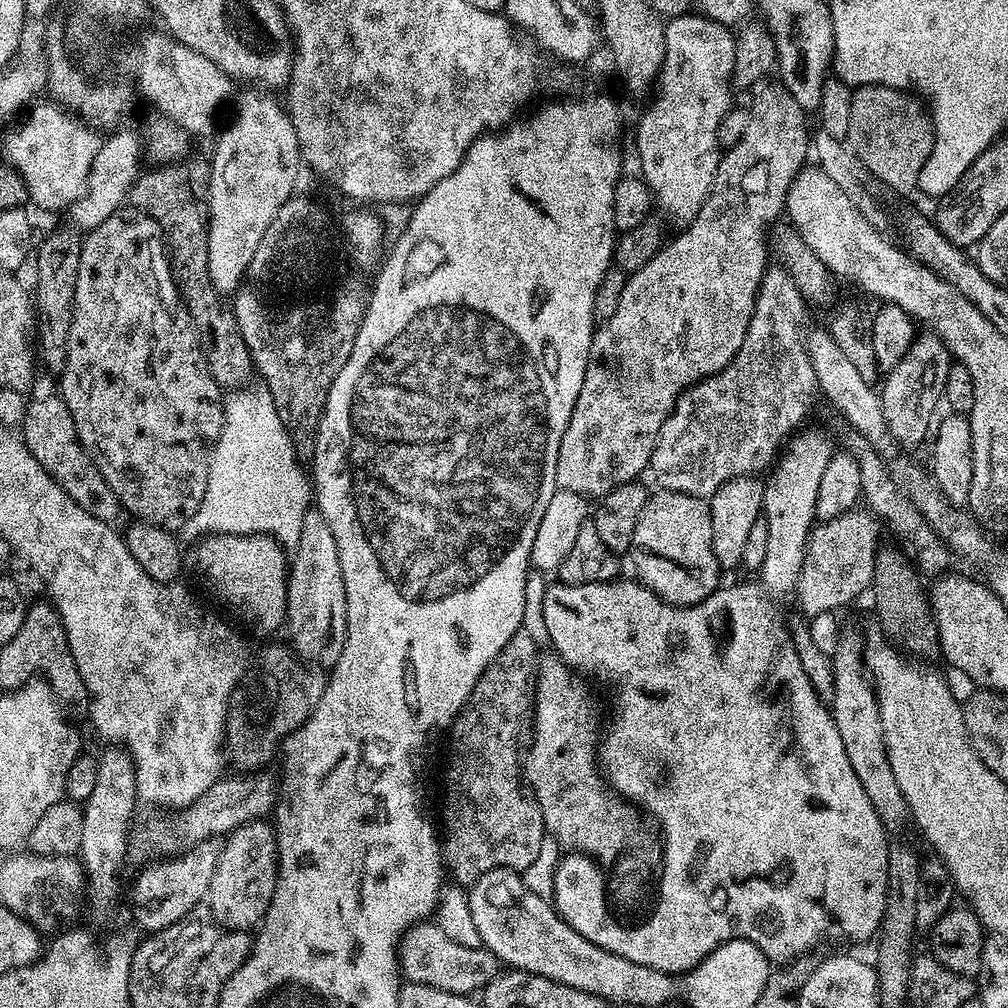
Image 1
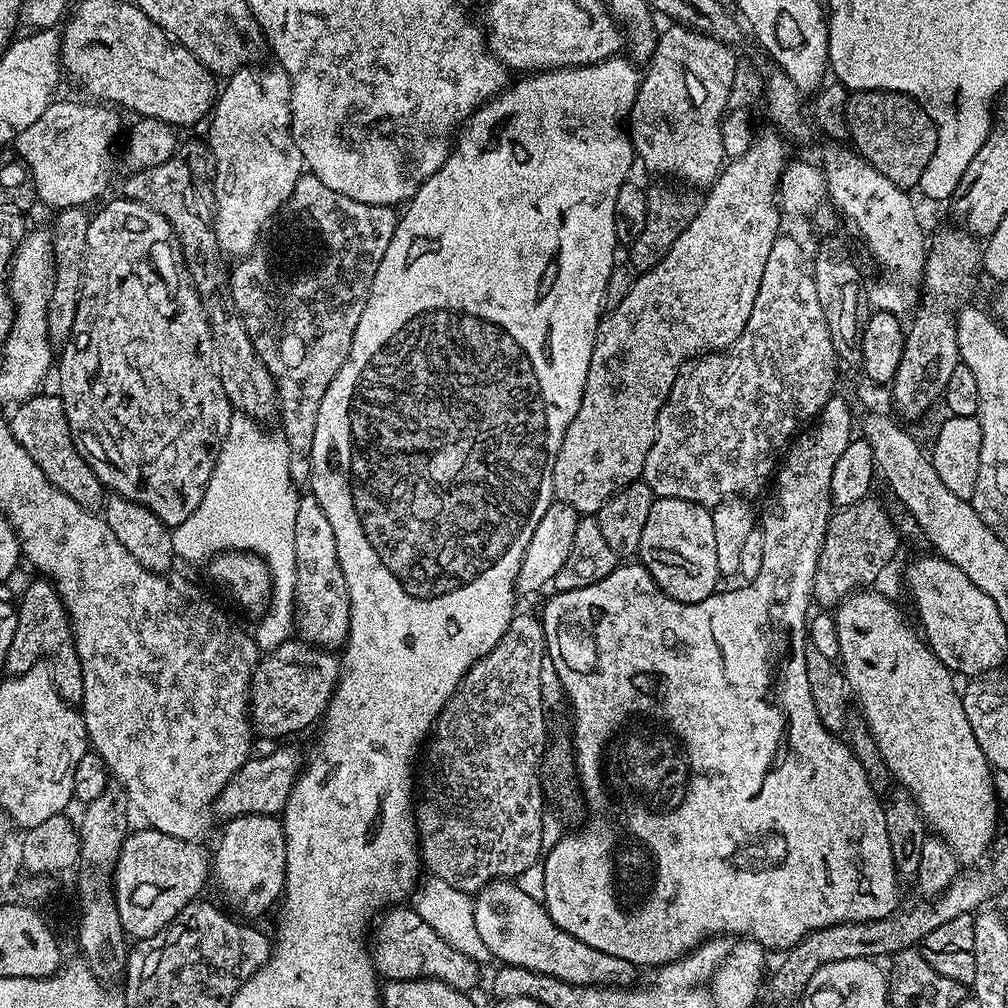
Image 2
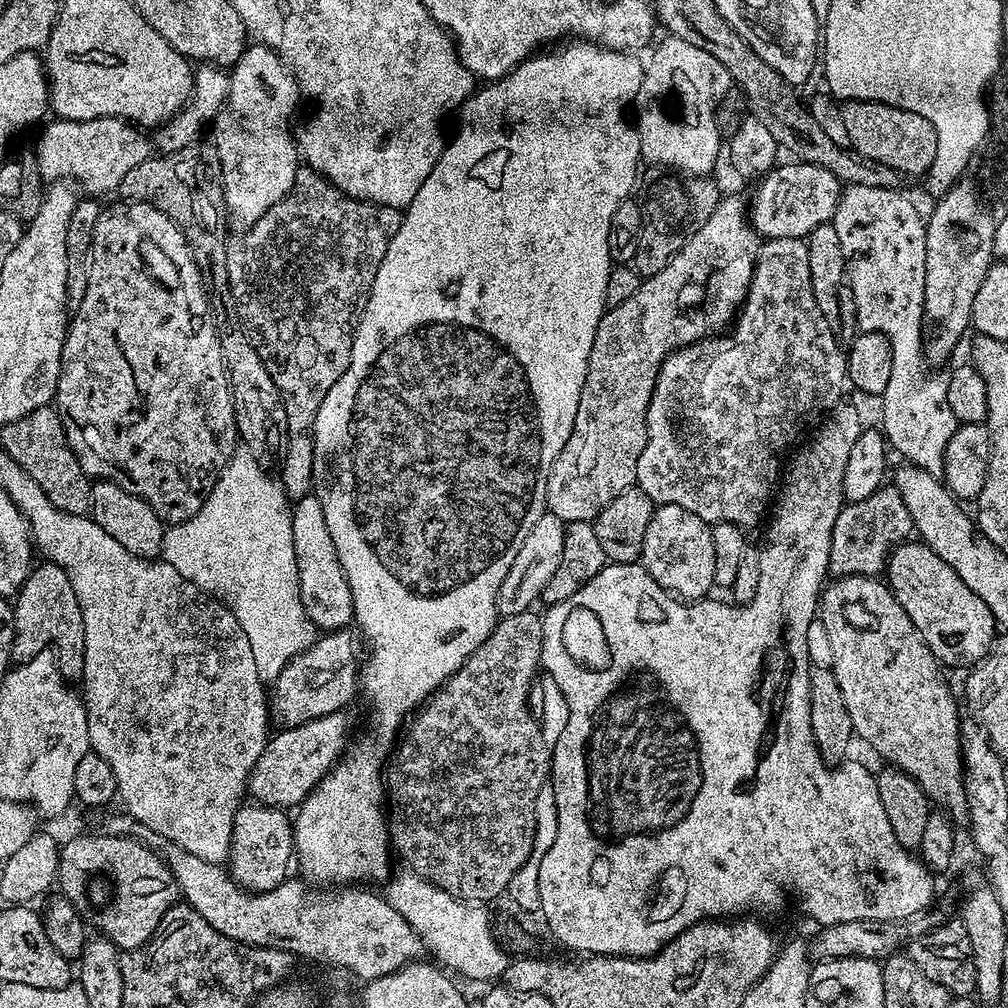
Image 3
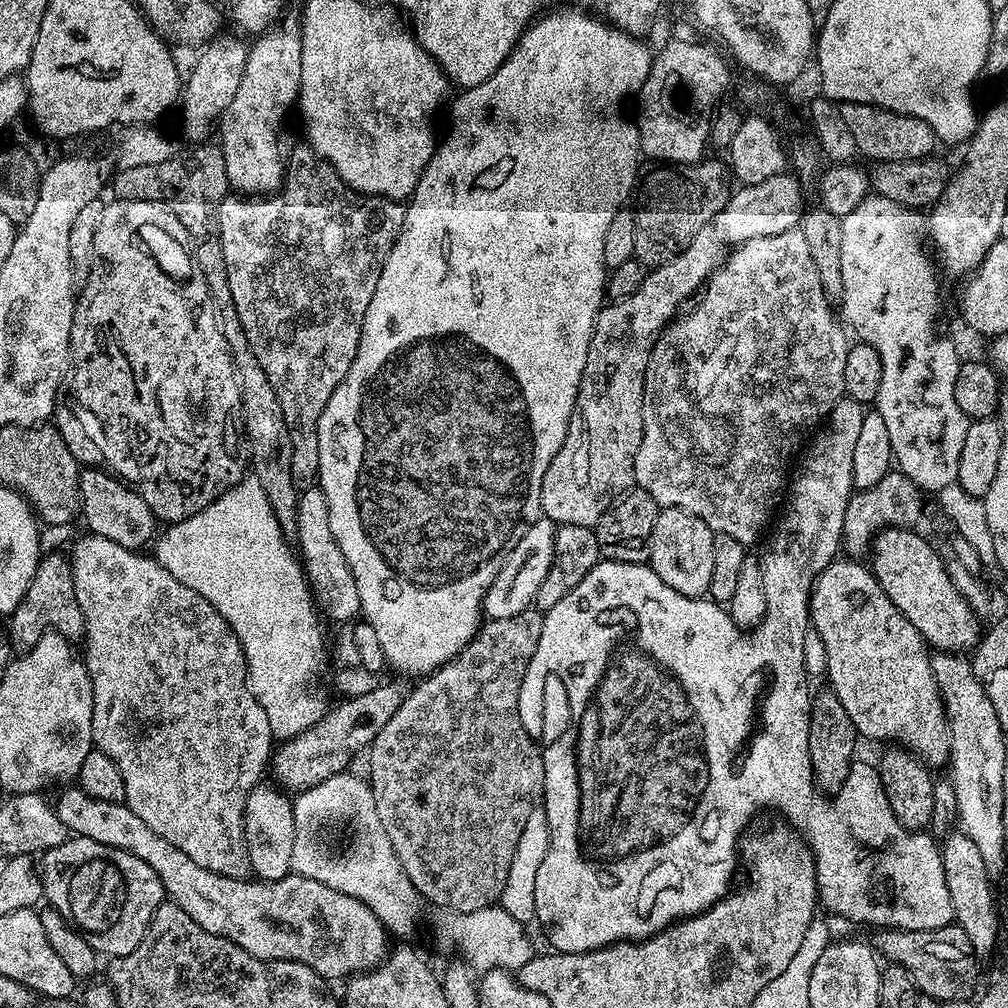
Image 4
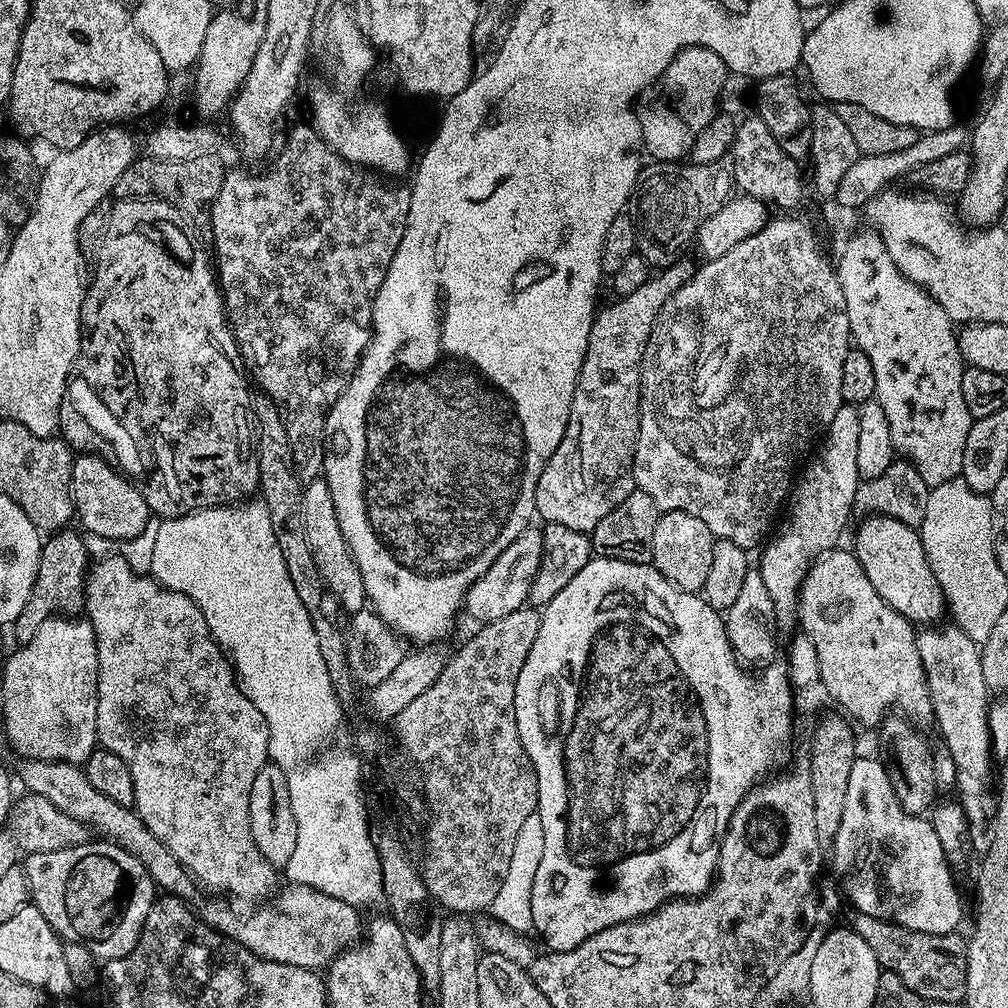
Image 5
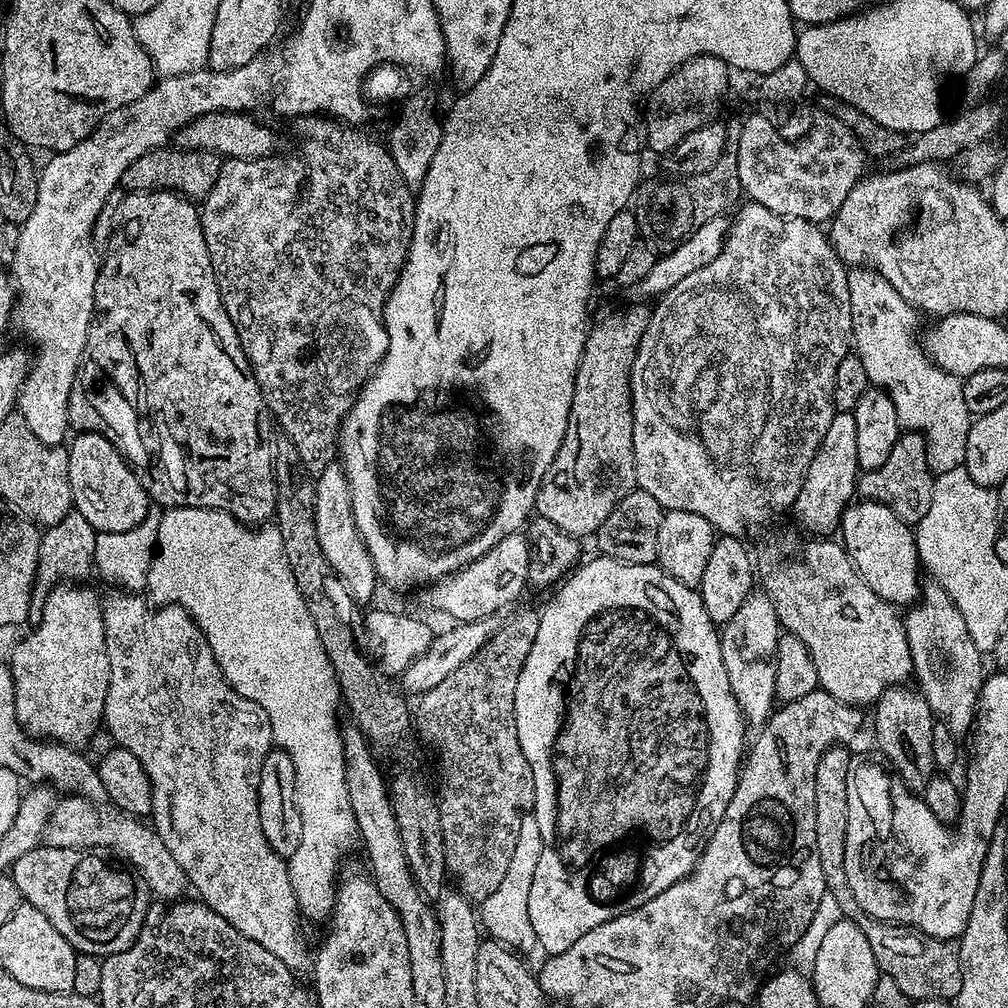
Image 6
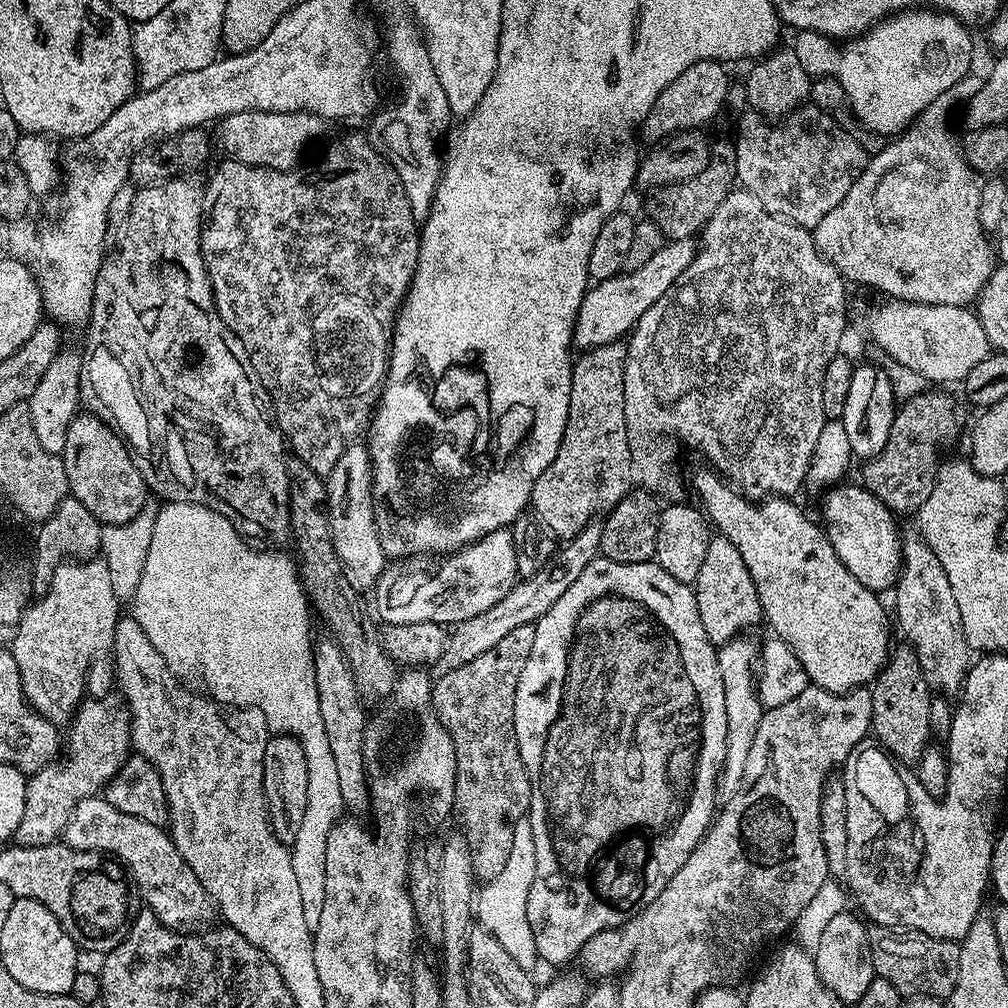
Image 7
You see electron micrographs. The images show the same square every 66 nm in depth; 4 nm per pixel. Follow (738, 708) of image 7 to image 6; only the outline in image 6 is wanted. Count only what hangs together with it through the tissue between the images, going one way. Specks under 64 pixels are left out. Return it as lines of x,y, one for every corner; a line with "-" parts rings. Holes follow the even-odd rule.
753,590
738,606
734,618
730,618
719,629
722,646
722,662
726,666
726,676
730,678
730,688
738,702
744,719
749,725
763,725
774,711
776,696
776,651
782,629
774,602
763,590

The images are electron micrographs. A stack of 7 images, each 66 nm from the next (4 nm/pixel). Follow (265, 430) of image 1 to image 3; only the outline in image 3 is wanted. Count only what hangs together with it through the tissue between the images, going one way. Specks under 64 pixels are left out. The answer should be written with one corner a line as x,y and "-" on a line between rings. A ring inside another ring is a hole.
251,454
240,455
233,455
221,470
202,507
190,519
173,524
165,531
162,559
165,564
174,566
182,578
194,581
203,592
216,597
231,610
242,630
246,630
246,638
250,638
254,666
258,666
261,680
275,682
284,667
318,639
318,630
310,622
300,597
290,497
265,465
259,464

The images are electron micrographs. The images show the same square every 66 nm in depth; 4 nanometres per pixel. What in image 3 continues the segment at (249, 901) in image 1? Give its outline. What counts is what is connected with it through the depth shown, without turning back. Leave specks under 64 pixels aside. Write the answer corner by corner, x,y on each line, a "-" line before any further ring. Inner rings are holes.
248,802
236,811
226,867
241,888
248,892
265,892
289,879
288,867
294,864
292,825
289,813
279,808

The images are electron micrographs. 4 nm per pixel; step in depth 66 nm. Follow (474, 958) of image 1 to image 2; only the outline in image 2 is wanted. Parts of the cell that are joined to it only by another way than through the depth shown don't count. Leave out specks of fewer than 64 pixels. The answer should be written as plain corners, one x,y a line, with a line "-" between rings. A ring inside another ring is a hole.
412,906
389,907
375,921
370,932
370,951
372,964
376,967
377,973
388,982
437,980
454,990
468,994
480,980
481,965
466,954
454,950
454,946
450,946
450,942
446,942
444,938
438,938
437,932
417,914
415,907

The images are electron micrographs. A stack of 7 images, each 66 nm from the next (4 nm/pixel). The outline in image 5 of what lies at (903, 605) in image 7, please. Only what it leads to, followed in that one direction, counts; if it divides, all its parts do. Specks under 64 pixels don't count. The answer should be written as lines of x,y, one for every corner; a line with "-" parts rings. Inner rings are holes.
955,623
940,627
924,626
917,631
918,658
922,658
930,690
934,724
940,727
943,747
950,750
958,769
956,792
960,805
968,815
968,823
979,826
996,810
992,731
988,725
990,689
986,678
982,678
981,645
975,644

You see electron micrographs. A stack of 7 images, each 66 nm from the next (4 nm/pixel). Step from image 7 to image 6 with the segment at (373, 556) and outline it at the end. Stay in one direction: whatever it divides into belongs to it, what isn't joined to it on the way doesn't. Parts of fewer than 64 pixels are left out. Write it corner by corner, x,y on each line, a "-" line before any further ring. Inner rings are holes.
339,463
326,466
315,477
316,493
314,494
314,530
318,546
322,546
322,554
326,554
326,562
334,570
334,574
346,586
352,603
357,606
368,604
376,592
378,577
374,570
374,562
358,534
358,526
354,522
354,510
350,502
350,486

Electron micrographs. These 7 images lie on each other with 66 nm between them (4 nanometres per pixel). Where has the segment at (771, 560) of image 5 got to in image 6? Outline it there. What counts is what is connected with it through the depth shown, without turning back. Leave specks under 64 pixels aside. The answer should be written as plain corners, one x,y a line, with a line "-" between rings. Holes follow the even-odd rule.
837,411
826,430
826,438
822,438
814,454
814,462
810,462
810,470
806,470
802,490
798,490
794,513
800,519
801,526
812,532
808,534
813,537
824,538
835,533
840,527
845,508
853,503
857,495
856,481
860,472
857,435
858,426
854,426
852,413

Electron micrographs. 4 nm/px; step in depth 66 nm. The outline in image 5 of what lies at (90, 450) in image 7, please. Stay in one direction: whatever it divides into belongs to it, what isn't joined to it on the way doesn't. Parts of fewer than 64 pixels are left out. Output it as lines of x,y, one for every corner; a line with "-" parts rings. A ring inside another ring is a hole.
80,454
72,461
72,507
84,530
92,535
102,536
113,542
121,542
139,536
152,519
146,498
136,489
136,485
120,471
115,463
107,464
100,454

